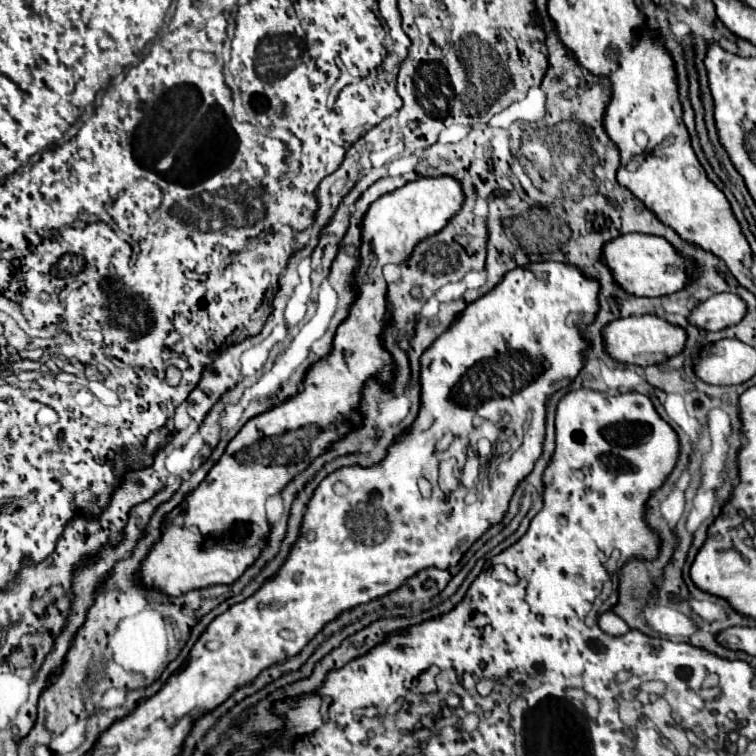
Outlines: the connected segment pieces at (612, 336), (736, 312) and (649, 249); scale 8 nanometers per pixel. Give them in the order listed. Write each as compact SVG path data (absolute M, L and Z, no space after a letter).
M653 314L629 316L613 320L611 324L607 324L607 328L603 328L603 346L605 352L621 364L651 366L665 362L669 356L675 356L685 348L685 330Z
M723 292L723 294L709 296L705 302L699 302L689 312L687 320L699 330L717 332L741 322L745 312L747 312L747 306L737 294Z
M627 234L609 240L603 246L603 264L611 268L615 284L619 284L627 294L633 296L673 294L687 284L687 270L691 270L691 262L681 258L665 238L647 234Z

